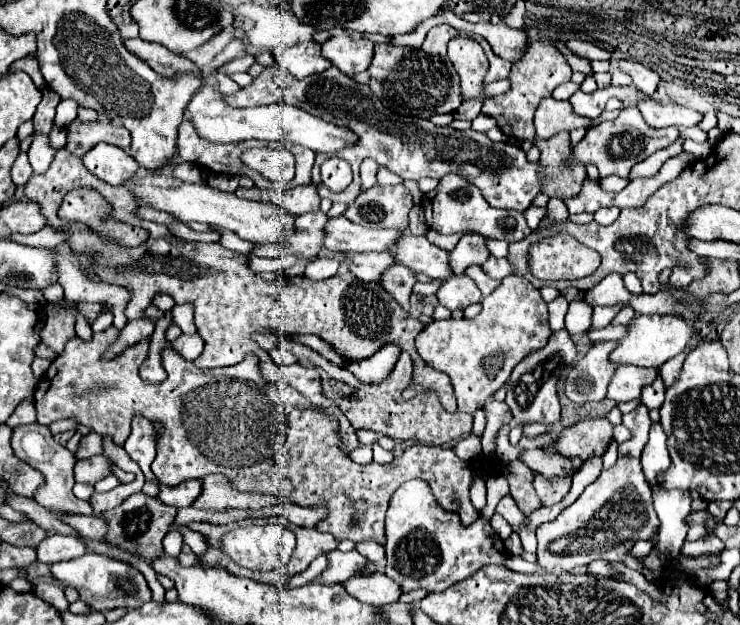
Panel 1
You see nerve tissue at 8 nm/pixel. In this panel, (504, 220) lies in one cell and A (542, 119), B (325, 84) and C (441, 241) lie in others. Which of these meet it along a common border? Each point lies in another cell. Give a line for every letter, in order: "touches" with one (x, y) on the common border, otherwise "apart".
A: apart
B: touches (481, 193)
C: touches (446, 234)

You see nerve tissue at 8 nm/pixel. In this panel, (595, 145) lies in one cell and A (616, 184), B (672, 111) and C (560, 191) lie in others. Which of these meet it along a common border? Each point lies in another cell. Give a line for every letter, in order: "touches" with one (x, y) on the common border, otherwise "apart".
A: touches (616, 175)
B: touches (658, 128)
C: touches (575, 161)

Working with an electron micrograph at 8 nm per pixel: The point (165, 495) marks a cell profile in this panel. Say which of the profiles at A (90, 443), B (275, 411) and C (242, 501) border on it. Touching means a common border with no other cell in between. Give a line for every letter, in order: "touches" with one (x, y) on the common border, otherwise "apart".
A: apart
B: touches (179, 483)
C: touches (201, 492)

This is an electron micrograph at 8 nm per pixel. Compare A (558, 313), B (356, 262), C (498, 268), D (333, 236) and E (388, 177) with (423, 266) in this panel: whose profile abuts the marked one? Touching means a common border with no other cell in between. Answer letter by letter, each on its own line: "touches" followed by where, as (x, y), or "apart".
A: apart
B: touches (391, 256)
C: apart
D: touches (394, 240)
E: apart

